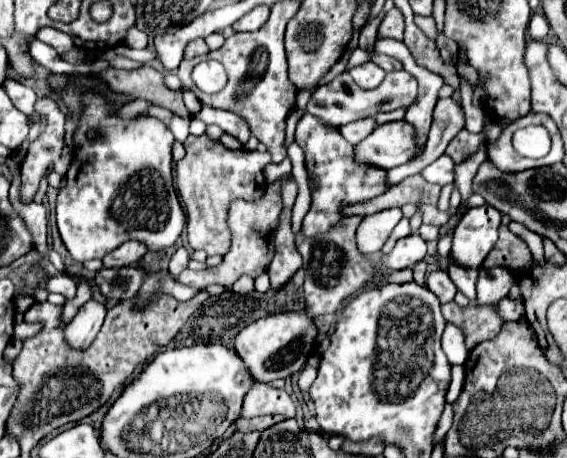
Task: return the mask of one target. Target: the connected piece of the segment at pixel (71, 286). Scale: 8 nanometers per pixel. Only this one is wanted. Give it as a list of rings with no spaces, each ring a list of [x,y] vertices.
[[[53,275],[47,279],[47,291],[49,293],[63,293],[65,297],[73,299],[76,296],[76,283],[67,275]]]

